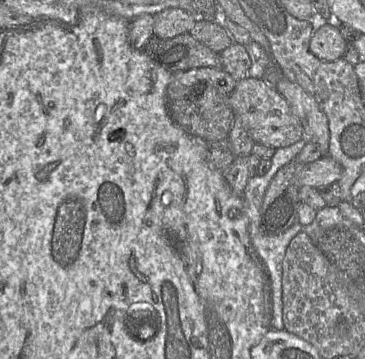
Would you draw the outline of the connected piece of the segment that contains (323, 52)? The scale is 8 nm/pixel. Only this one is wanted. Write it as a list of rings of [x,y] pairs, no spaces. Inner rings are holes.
[[[325,24],[318,28],[311,36],[309,49],[319,59],[332,62],[342,58],[346,40],[340,30],[332,25]]]

